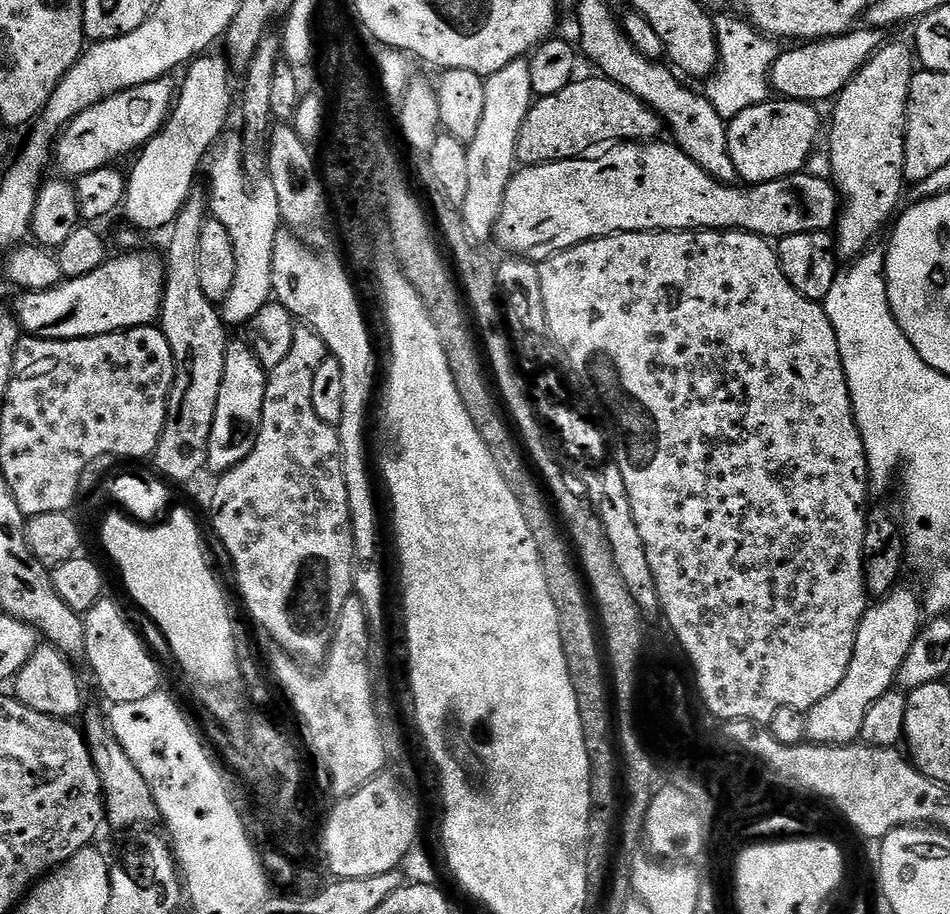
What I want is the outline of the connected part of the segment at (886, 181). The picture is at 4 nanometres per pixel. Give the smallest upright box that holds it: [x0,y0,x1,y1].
[828,42,913,262]

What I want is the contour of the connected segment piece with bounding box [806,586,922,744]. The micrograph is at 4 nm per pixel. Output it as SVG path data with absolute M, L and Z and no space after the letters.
M897 586L864 611L856 630L852 657L838 686L834 686L813 708L807 709L807 739L817 744L851 744L860 740L866 710L896 684L896 671L922 627L922 600L912 588Z

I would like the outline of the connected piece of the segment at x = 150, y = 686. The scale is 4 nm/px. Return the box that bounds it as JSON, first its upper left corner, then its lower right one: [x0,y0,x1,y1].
[83,598,161,705]

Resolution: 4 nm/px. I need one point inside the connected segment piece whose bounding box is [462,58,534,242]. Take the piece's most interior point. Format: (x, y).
(491, 159)

